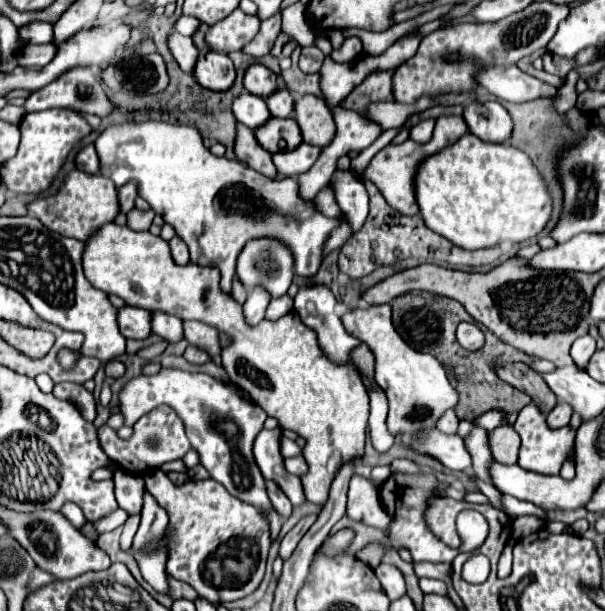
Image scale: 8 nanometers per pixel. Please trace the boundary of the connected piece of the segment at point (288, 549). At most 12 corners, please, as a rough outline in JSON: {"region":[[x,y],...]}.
{"region":[[317,513],[305,517],[281,539],[281,555],[287,560],[309,531]]}

